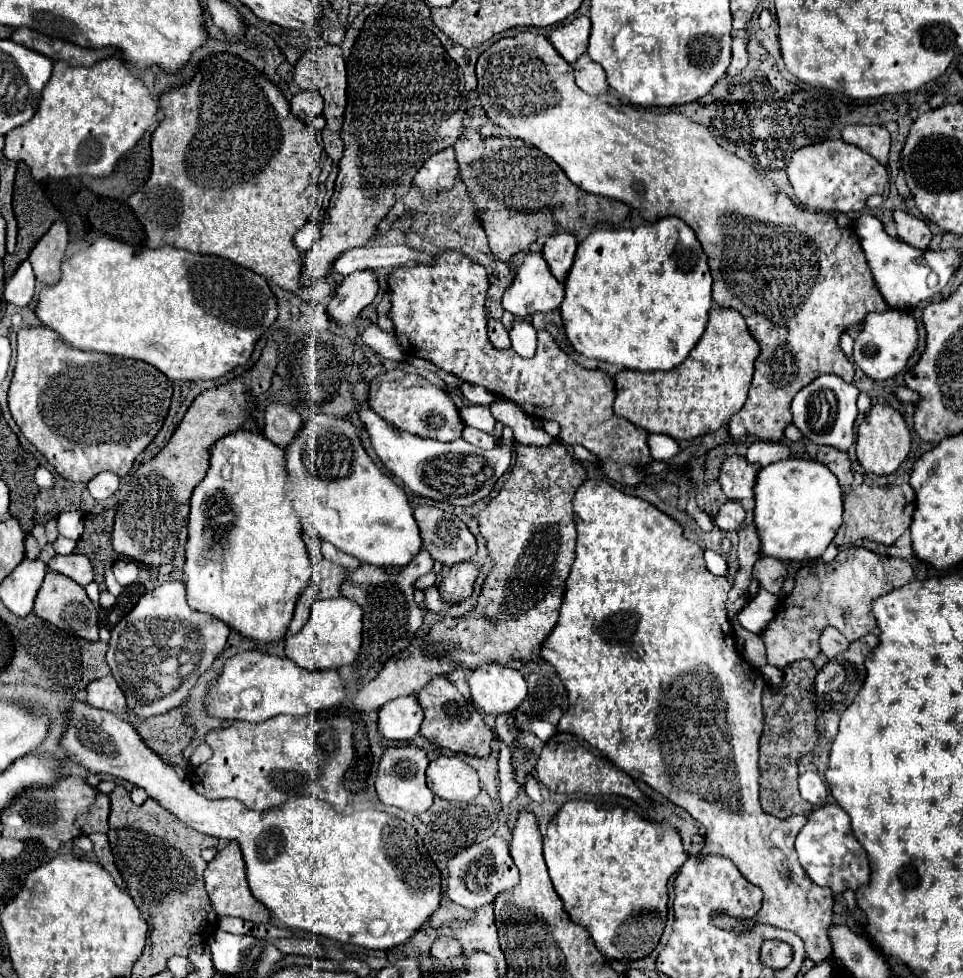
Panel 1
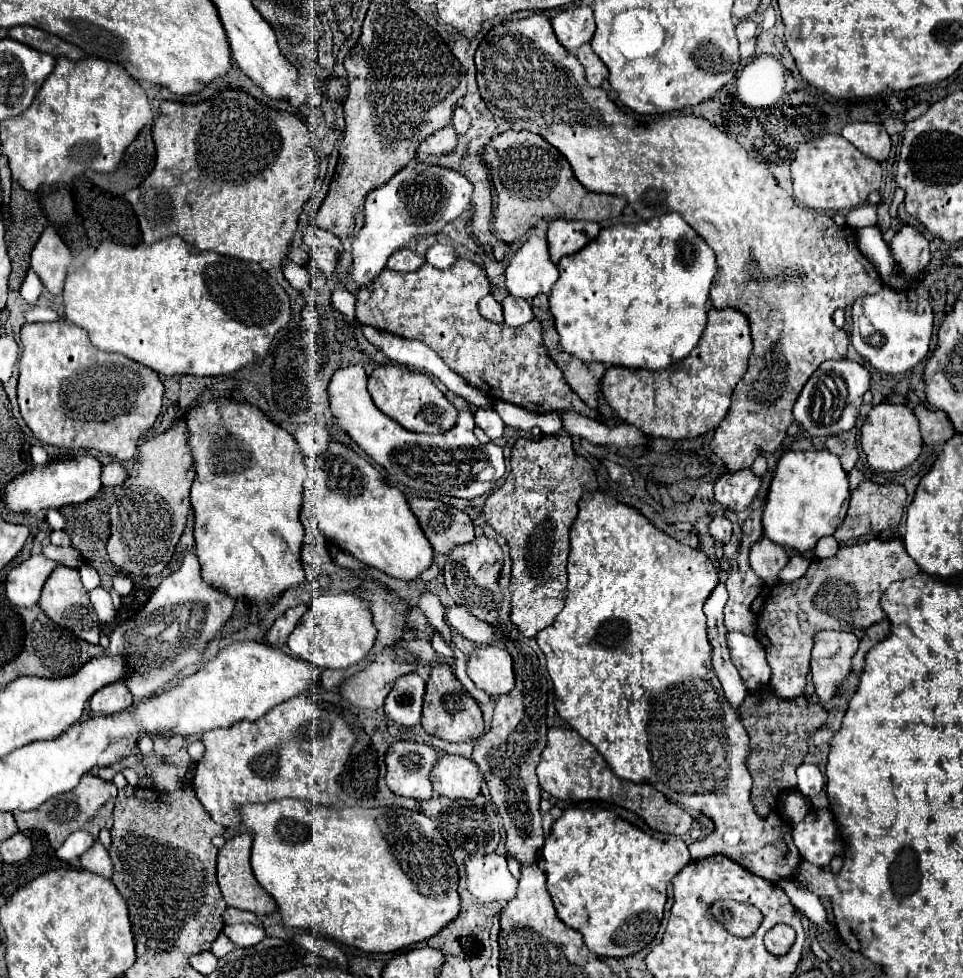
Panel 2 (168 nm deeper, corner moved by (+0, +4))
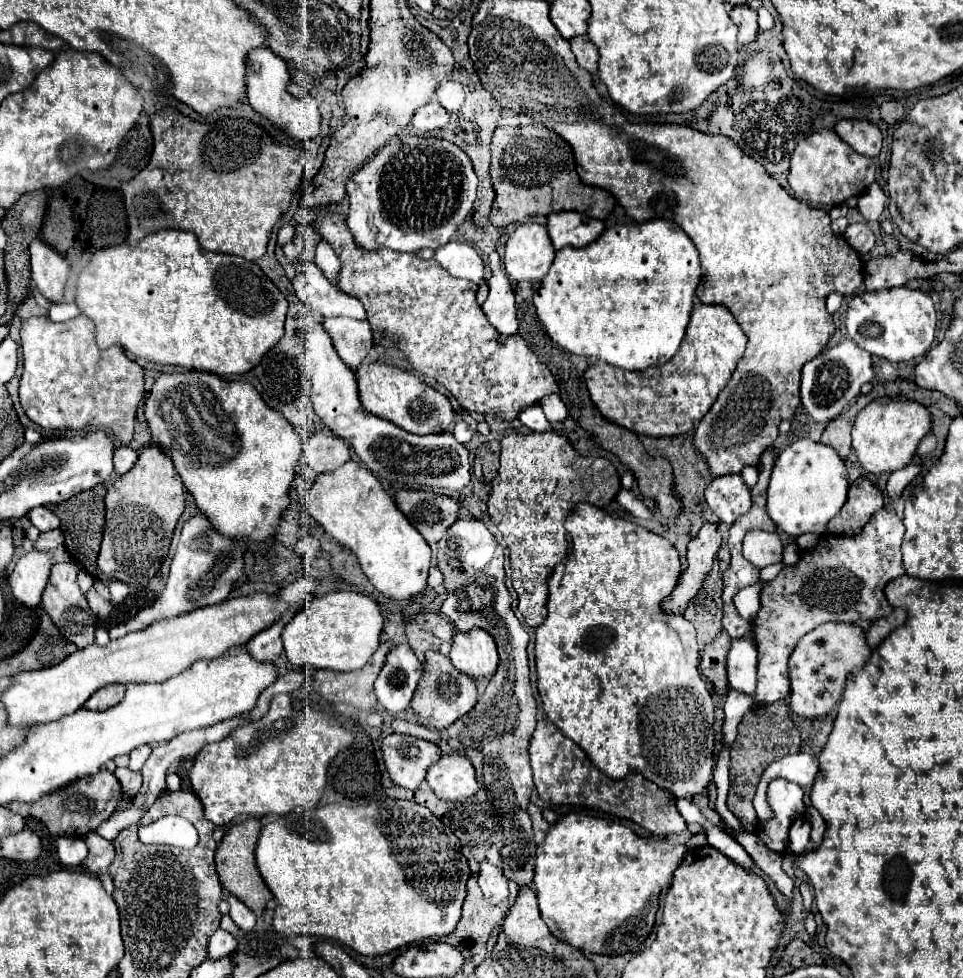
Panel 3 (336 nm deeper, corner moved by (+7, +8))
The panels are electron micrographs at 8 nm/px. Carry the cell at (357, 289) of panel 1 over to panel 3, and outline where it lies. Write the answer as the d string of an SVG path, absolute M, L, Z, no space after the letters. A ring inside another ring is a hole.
M397 135L391 139L377 155L369 157L349 179L349 215L347 227L355 237L355 243L367 251L373 249L393 249L401 253L415 253L419 249L431 247L437 249L451 241L455 231L473 211L473 201L477 193L477 175L473 163L465 157L455 143L449 143L439 137L405 137Z

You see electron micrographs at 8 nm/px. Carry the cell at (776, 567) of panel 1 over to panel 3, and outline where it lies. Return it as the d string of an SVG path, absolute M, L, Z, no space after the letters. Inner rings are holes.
M751 531L743 539L743 557L755 567L767 567L783 559L783 543L777 533Z

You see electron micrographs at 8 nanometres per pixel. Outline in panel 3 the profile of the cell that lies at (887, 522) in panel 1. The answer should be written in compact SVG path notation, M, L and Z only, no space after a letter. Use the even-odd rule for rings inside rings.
M857 479L849 487L849 497L845 507L839 511L835 519L829 521L827 529L831 533L847 533L851 529L861 529L875 511L883 507L883 493L869 481Z

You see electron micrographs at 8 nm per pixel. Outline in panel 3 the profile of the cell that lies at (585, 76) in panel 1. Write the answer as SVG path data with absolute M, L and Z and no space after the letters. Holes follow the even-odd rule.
M577 35L573 39L569 39L571 43L571 49L577 57L577 63L587 69L589 73L595 73L597 71L597 59L599 59L599 51L597 47L589 41L587 35Z

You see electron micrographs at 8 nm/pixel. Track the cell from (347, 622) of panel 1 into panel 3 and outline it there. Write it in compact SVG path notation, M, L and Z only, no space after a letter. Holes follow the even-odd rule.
M335 591L323 597L315 597L285 625L283 647L287 659L295 665L313 665L317 669L333 671L357 671L375 653L381 629L383 617L375 599L355 591Z

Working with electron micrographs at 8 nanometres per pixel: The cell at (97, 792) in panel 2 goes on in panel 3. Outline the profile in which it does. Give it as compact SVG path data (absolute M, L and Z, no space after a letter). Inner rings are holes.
M101 769L97 775L79 779L77 783L71 783L69 787L53 791L53 793L41 797L37 803L7 803L5 807L11 809L13 813L19 813L21 817L35 817L35 819L43 821L51 835L83 837L83 835L95 831L105 819L109 819L121 799L123 799L123 791L121 791L115 775L107 769Z

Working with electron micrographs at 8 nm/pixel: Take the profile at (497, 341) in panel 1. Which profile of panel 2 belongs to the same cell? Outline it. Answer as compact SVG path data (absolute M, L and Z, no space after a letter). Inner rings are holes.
M486 295L484 299L480 299L478 303L478 311L484 319L488 321L496 321L496 323L502 323L504 317L502 317L502 311L500 311L500 303L492 297L492 295Z

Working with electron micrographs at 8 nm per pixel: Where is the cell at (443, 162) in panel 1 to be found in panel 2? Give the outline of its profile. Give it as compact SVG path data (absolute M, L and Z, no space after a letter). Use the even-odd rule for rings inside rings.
M444 127L442 131L438 131L438 135L430 135L420 147L418 147L418 155L420 157L428 157L428 155L450 155L456 149L456 131L452 127Z

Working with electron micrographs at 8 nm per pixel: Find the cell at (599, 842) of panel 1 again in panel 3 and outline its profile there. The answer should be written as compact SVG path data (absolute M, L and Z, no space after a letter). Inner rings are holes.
M569 813L551 825L535 857L539 913L557 939L599 955L639 949L655 925L659 893L671 887L685 845L677 839L643 839L621 823Z

